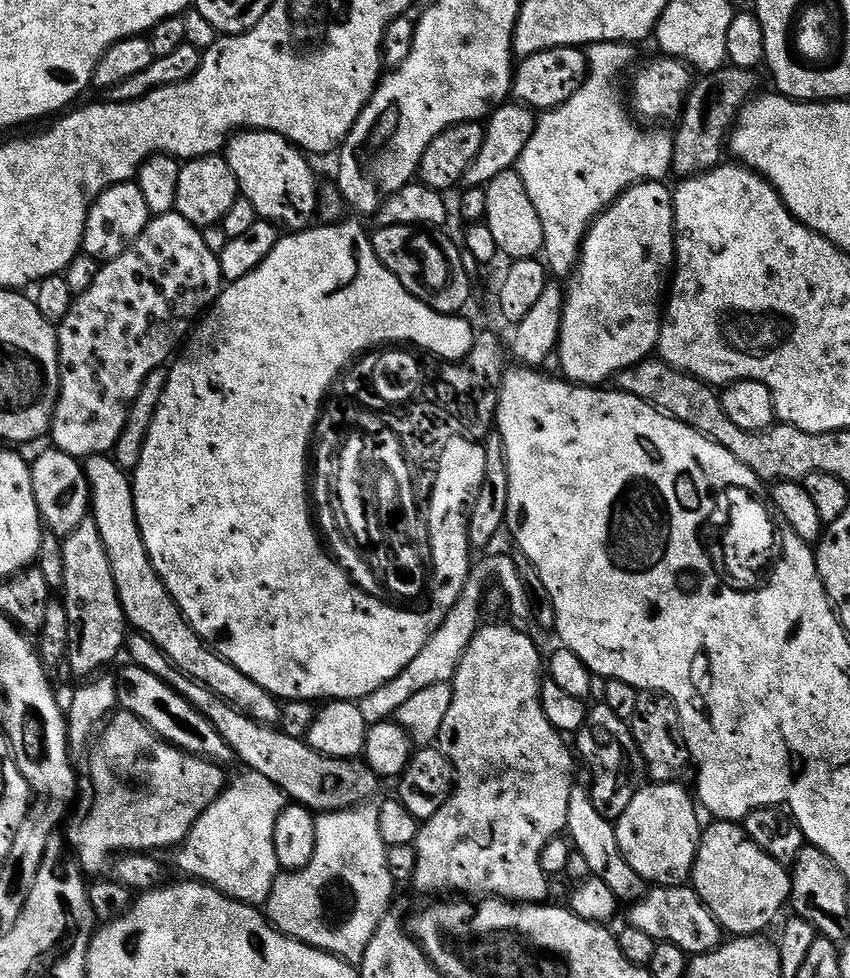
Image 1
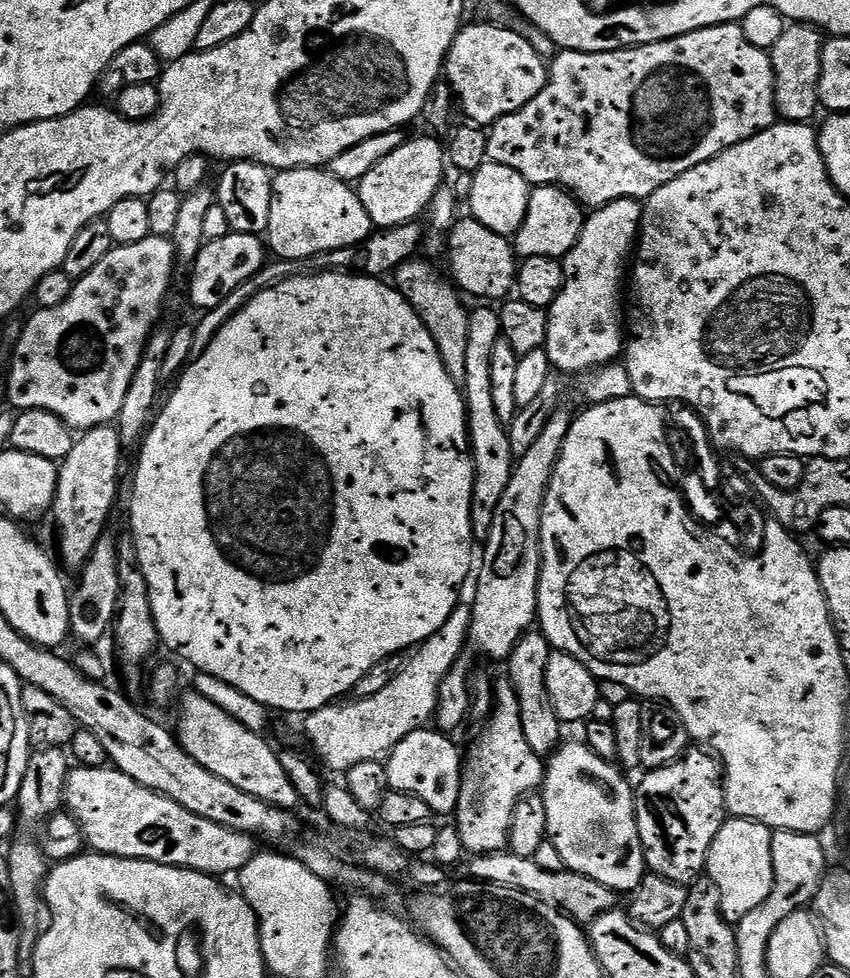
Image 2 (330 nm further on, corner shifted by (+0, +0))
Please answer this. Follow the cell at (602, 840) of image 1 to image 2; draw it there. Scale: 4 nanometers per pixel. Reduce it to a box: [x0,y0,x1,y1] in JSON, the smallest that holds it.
[506,630,562,758]

